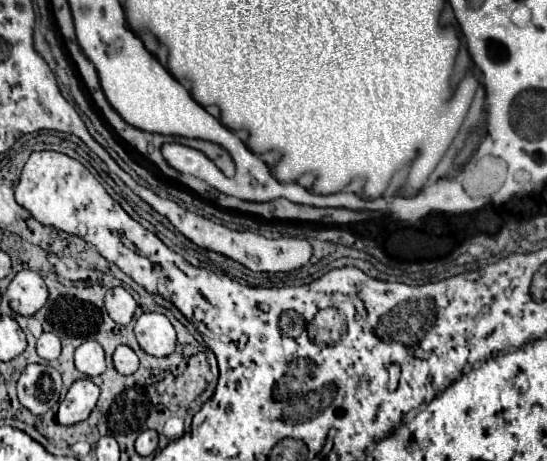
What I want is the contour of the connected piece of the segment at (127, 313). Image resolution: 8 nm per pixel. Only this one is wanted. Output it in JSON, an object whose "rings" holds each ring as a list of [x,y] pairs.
{"rings":[[[117,286],[117,288],[107,290],[105,308],[117,324],[129,324],[133,318],[133,312],[137,308],[137,302],[133,300],[133,296],[125,288]]]}

